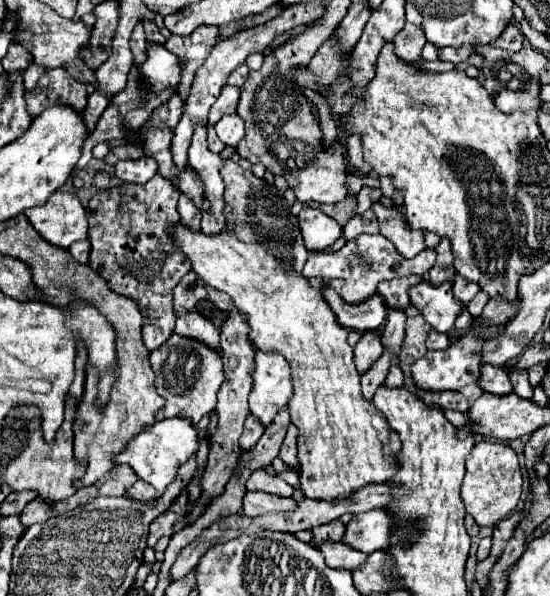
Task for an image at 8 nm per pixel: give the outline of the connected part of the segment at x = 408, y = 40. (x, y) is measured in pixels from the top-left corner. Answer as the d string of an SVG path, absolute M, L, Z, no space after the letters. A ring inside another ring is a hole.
M406 23L404 29L394 37L392 43L394 43L394 51L400 59L414 63L422 55L422 47L426 45L426 37L424 37L422 27Z

